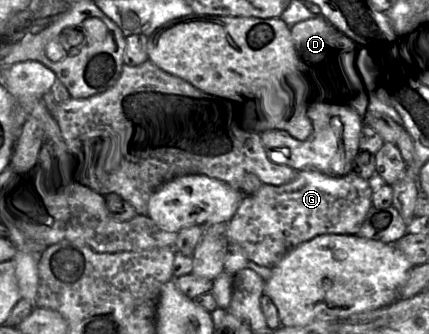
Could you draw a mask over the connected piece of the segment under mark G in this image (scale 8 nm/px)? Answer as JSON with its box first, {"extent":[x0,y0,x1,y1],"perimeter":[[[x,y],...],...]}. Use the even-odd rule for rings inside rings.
{"extent":[225,169,372,268],"perimeter":[[[303,169],[297,171],[295,178],[289,183],[263,184],[254,194],[244,196],[235,215],[227,223],[225,236],[245,250],[249,261],[273,268],[290,250],[318,235],[357,234],[372,206],[371,195],[372,187],[369,182],[353,171],[342,176],[330,176],[315,169]]]}

